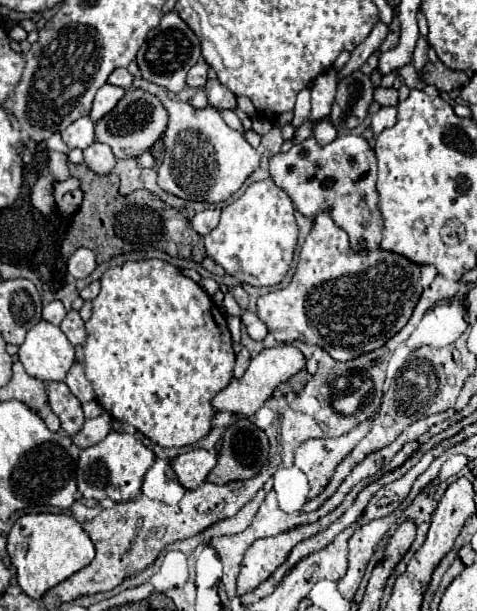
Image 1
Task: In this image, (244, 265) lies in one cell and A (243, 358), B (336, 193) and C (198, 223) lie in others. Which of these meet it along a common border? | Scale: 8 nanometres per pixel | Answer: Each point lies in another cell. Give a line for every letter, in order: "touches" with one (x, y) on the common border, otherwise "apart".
A: apart
B: touches (284, 191)
C: touches (215, 227)

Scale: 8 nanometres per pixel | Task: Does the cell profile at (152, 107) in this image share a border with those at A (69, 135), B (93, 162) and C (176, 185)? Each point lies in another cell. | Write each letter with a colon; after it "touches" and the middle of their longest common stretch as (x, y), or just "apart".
A: touches (94, 131)
B: touches (107, 146)
C: touches (163, 106)

